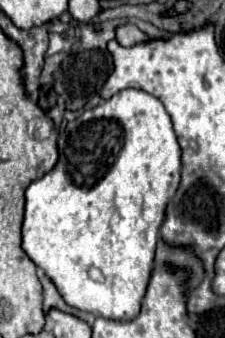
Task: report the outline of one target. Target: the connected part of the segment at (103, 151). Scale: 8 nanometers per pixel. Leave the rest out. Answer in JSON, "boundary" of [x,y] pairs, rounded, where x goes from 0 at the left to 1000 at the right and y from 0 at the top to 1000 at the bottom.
{"boundary":[[[551,263],[311,358],[258,411],[258,441],[267,470],[240,500],[116,559],[98,737],[231,825],[311,908],[462,944],[578,950],[631,914],[738,607],[800,541],[800,429],[756,340],[684,281]]]}

